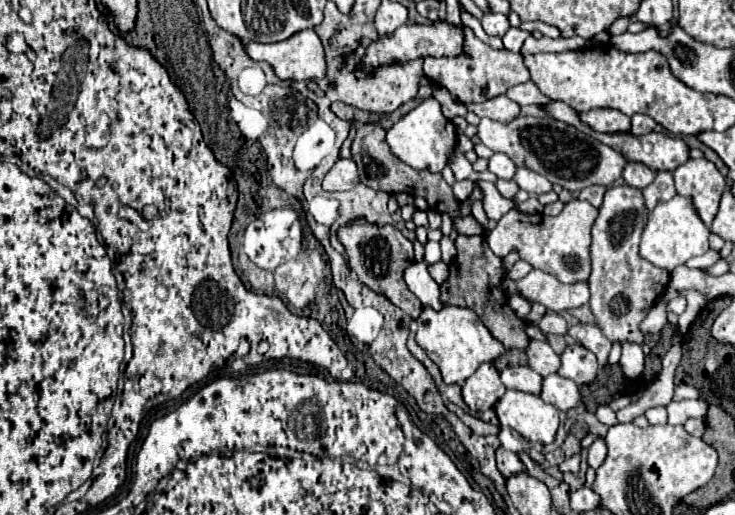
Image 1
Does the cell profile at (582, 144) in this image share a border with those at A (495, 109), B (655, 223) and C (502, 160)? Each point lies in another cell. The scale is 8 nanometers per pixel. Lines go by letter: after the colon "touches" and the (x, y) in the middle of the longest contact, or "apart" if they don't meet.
A: touches (497, 120)
B: apart
C: touches (508, 156)

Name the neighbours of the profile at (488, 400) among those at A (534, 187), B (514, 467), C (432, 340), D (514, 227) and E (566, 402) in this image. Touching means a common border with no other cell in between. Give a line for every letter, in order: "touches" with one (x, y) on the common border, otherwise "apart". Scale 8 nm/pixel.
A: apart
B: apart
C: touches (476, 369)
D: apart
E: apart

